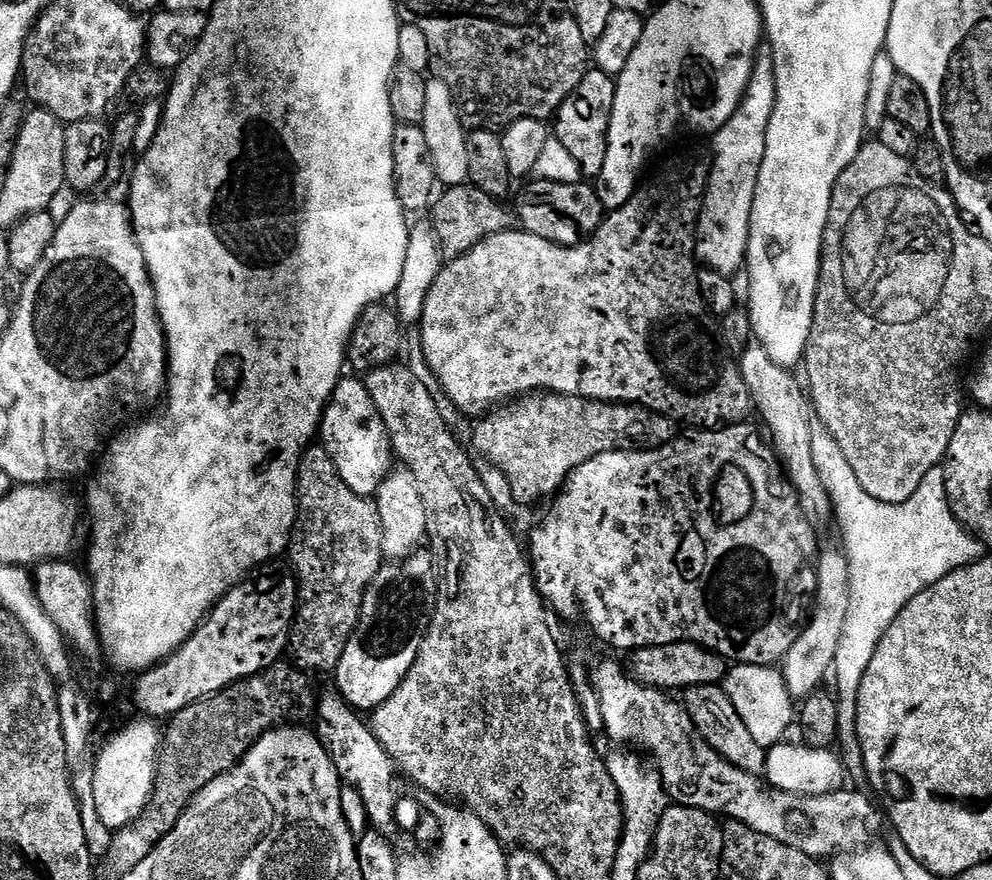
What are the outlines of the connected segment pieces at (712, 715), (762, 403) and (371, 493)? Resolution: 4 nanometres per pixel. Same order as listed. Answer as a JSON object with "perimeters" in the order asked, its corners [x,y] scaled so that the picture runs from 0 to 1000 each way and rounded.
{"perimeters":[[[[727,778],[694,781],[686,788],[685,798],[708,839],[718,851],[726,856],[730,864],[742,869],[752,878],[770,882],[773,851],[762,844]]],[[[761,391],[755,392],[747,401],[744,409],[745,420],[752,425],[752,434],[755,443],[758,443],[766,469],[763,474],[769,478],[778,500],[776,505],[783,522],[789,527],[791,538],[796,545],[798,553],[806,566],[806,577],[817,593],[827,584],[827,570],[834,572],[835,558],[832,557],[828,541],[824,536],[823,526],[820,523],[820,502],[823,497],[823,489],[819,486],[824,478],[825,469],[822,460],[817,458],[814,447],[810,445],[805,434],[795,424],[793,417],[780,418],[772,402],[764,398]]],[[[344,431],[339,438],[338,455],[339,464],[343,467],[343,474],[335,486],[335,500],[339,503],[338,535],[349,548],[349,552],[362,564],[378,565],[386,545],[397,532],[397,517],[390,486],[366,431]]]]}

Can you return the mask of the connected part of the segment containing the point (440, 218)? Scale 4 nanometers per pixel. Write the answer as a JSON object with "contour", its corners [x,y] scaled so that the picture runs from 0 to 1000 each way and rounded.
{"contour":[[[471,207],[460,211],[453,211],[448,217],[448,220],[444,224],[444,222],[436,228],[436,232],[434,233],[434,244],[435,244],[435,252],[438,258],[442,260],[442,267],[443,267],[443,281],[445,284],[445,288],[451,293],[451,294],[460,294],[461,292],[465,291],[468,288],[472,288],[478,278],[481,278],[482,275],[488,274],[489,270],[492,268],[497,268],[500,265],[506,265],[510,263],[517,263],[522,255],[522,245],[521,242],[516,238],[516,240],[512,239],[510,235],[508,235],[508,232],[505,228],[502,228],[501,226],[498,226],[494,224],[490,218],[484,216],[483,213],[480,213],[479,210]]]}

